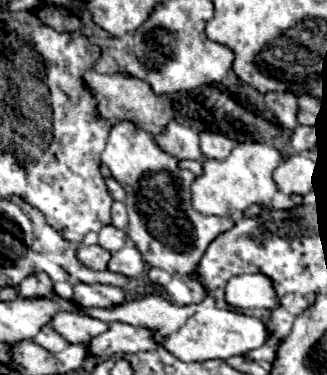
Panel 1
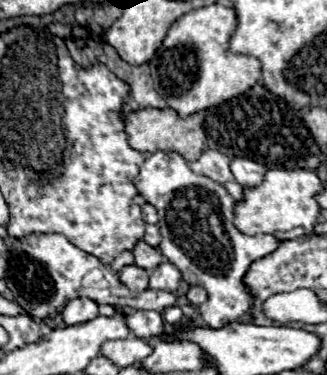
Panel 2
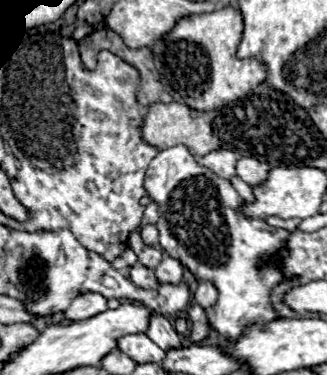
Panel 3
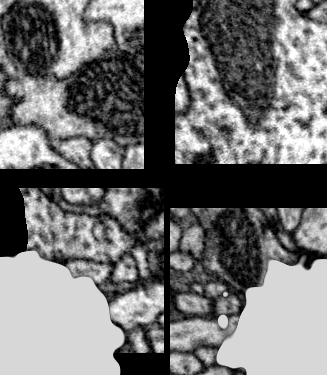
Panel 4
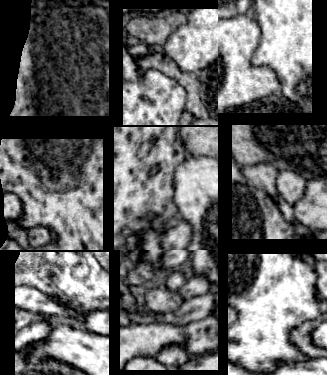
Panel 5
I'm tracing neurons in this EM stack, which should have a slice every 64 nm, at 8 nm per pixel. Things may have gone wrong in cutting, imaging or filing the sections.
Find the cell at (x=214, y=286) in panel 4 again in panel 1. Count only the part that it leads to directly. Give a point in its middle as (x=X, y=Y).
(x=128, y=263)

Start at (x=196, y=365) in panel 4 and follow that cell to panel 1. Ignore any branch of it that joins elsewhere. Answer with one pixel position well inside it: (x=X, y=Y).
(x=76, y=328)

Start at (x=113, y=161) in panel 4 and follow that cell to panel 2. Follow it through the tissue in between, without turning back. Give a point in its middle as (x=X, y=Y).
(x=248, y=173)

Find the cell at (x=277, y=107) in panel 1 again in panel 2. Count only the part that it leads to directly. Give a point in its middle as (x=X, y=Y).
(x=318, y=121)

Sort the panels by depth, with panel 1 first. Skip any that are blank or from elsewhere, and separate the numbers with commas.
1, 2, 3, 5, 4

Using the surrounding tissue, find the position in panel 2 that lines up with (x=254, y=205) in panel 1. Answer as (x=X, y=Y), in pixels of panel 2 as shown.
(x=292, y=226)

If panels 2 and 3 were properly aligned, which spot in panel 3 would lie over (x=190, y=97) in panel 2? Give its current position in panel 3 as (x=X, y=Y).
(x=197, y=98)

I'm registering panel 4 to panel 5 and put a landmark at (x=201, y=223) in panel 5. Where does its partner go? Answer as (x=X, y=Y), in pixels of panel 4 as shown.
(x=206, y=229)

